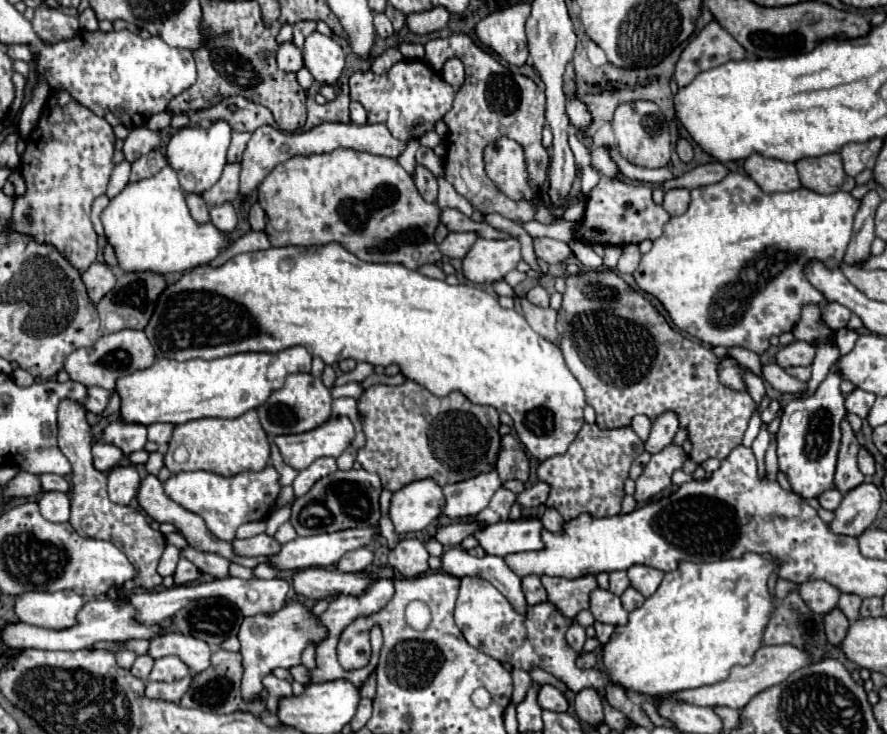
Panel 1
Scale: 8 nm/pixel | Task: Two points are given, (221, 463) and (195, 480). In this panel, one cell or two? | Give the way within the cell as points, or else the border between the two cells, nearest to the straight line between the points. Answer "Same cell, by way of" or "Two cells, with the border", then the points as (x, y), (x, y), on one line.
Two cells, with the border (172, 474), (202, 470), (216, 473), (216, 475), (223, 475), (224, 477), (231, 477), (246, 471), (262, 471), (269, 464)

